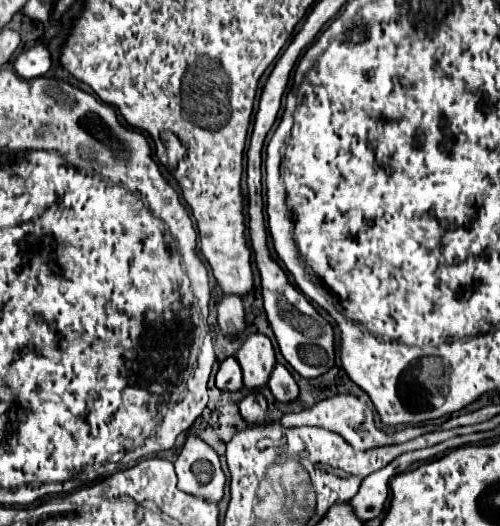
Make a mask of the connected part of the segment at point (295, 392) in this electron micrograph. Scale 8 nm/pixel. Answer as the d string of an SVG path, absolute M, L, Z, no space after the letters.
M283 364L275 366L275 372L271 374L271 380L269 380L269 390L279 402L293 402L295 398L299 398L299 386Z

